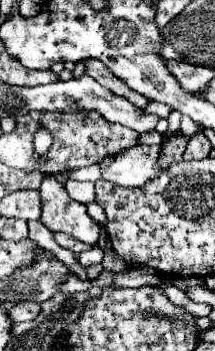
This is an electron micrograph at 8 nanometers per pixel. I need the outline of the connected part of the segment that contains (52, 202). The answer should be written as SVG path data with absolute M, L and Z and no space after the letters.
M44 177L40 185L42 195L42 217L40 221L50 231L62 231L74 239L94 245L98 243L98 225L86 213L86 205L70 199L64 185L56 177Z

